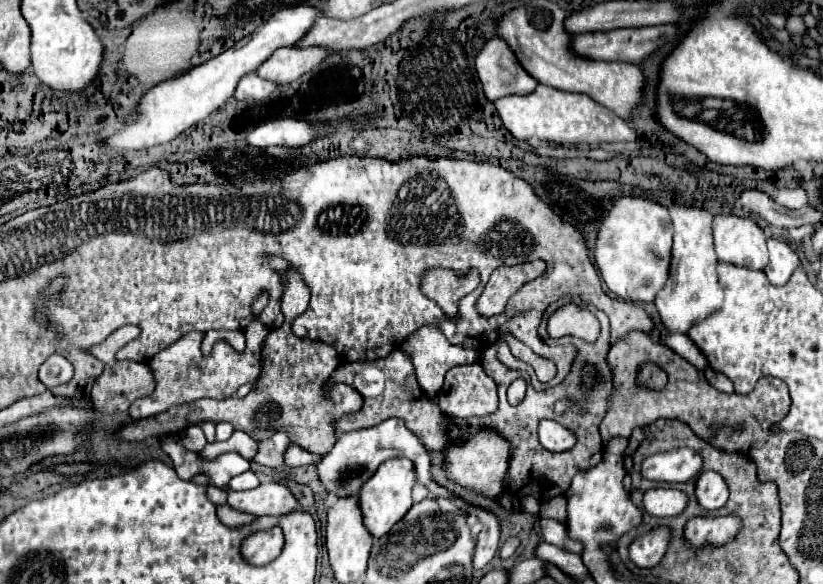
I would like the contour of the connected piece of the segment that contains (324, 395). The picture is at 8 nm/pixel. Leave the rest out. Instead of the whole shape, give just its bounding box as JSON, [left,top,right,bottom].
[121,256,363,454]

